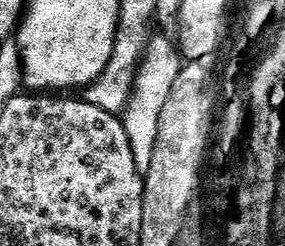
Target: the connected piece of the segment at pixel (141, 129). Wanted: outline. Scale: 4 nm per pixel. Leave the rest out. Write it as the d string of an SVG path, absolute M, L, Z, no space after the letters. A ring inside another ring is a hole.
M154 35L145 48L145 55L138 67L133 90L123 113L127 138L131 142L131 154L135 154L135 162L142 170L147 169L153 161L161 111L169 101L169 95L175 86L175 78L179 78L182 67L183 57L178 45L174 41L172 44L165 36Z

